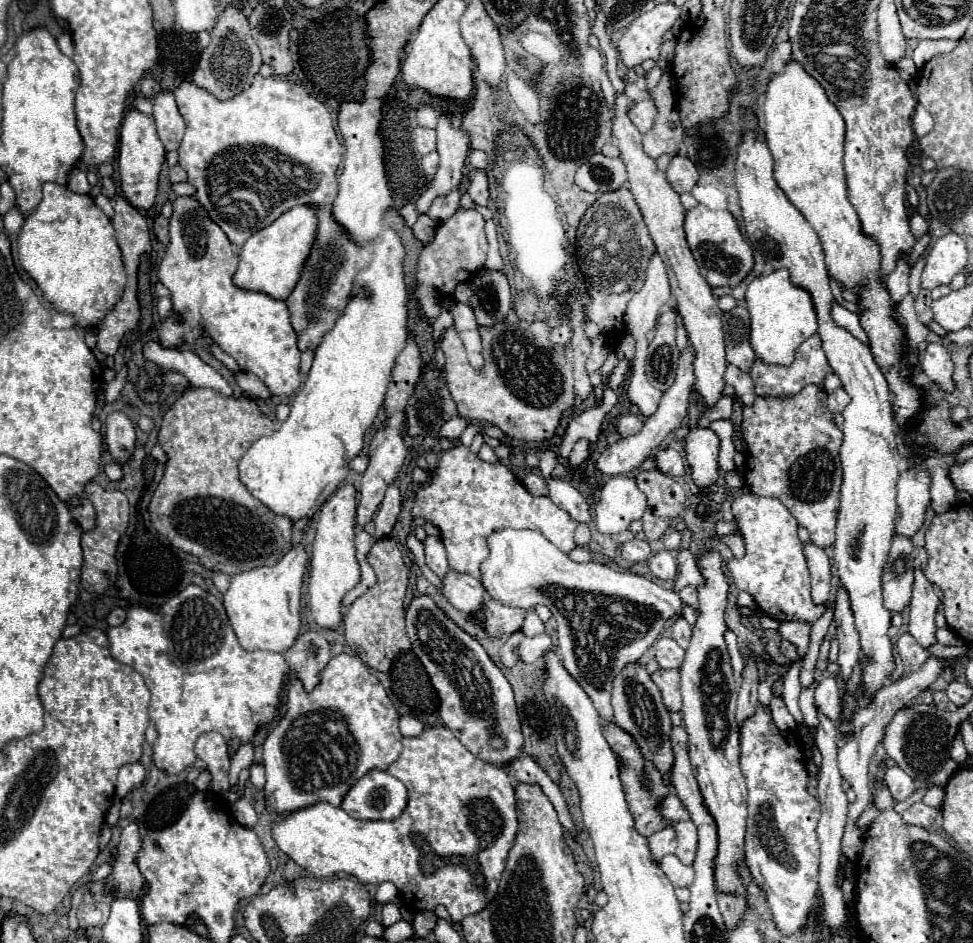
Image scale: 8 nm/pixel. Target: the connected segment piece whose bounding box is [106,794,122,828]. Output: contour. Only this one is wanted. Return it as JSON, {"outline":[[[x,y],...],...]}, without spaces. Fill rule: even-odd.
{"outline":[[[115,794],[115,798],[106,816],[106,823],[110,828],[114,827],[120,819],[121,801],[122,799],[118,798]]]}

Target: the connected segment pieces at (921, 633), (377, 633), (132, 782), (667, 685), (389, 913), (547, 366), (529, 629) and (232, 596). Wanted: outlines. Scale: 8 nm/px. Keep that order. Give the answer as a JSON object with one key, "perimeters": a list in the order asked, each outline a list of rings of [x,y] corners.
{"perimeters":[[[[916,568],[916,580],[910,600],[910,620],[908,620],[908,632],[918,640],[922,648],[930,648],[936,644],[936,608],[940,600],[932,590],[932,584],[926,580],[924,572]]],[[[394,538],[378,540],[368,556],[368,564],[376,572],[376,586],[356,598],[344,616],[344,636],[350,648],[354,648],[360,660],[374,670],[390,670],[394,658],[402,650],[410,650],[410,640],[404,628],[404,596],[408,588],[408,568],[402,560],[400,544]]],[[[134,762],[134,764],[124,764],[118,772],[118,782],[116,782],[116,794],[120,798],[124,798],[130,790],[142,786],[144,782],[144,776],[146,776],[146,770],[140,762]]],[[[656,670],[652,674],[654,684],[662,692],[662,702],[668,712],[680,712],[682,710],[682,696],[680,696],[680,674],[678,670]]],[[[388,902],[388,904],[382,906],[382,924],[384,924],[384,926],[396,924],[400,918],[402,918],[402,914],[400,914],[400,908],[398,908],[396,904]]],[[[568,320],[558,328],[550,328],[546,322],[502,322],[492,328],[480,328],[480,334],[486,360],[484,370],[474,370],[470,366],[454,326],[448,328],[442,338],[442,352],[448,360],[444,380],[456,402],[458,414],[466,420],[494,424],[504,430],[504,434],[518,440],[536,442],[552,438],[562,412],[576,400],[572,388],[572,366],[564,356],[566,344],[572,338]]],[[[528,612],[526,620],[524,620],[524,626],[522,626],[522,632],[526,636],[536,636],[536,634],[542,634],[544,632],[544,622],[536,616],[536,612]]],[[[302,544],[290,548],[290,552],[274,566],[260,566],[248,572],[232,576],[230,588],[224,594],[224,608],[228,620],[244,650],[270,650],[286,652],[300,632],[300,592],[306,572],[308,552]]]]}

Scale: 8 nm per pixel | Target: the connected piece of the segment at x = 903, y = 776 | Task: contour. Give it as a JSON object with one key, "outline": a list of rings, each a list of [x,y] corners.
{"outline":[[[898,766],[886,770],[884,782],[888,784],[892,798],[898,800],[898,802],[900,802],[900,800],[906,800],[906,798],[916,790],[916,788],[914,788],[914,780],[912,780],[904,770],[900,770]]]}

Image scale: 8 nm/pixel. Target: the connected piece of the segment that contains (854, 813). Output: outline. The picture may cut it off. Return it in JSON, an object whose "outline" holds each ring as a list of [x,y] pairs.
{"outline":[[[930,656],[920,670],[916,672],[910,672],[906,676],[902,676],[898,682],[892,682],[888,686],[884,686],[880,692],[878,692],[878,698],[874,698],[874,706],[866,706],[862,710],[858,710],[854,714],[854,720],[852,720],[852,736],[848,738],[848,742],[838,750],[838,768],[840,768],[840,774],[842,778],[852,786],[852,790],[856,792],[856,802],[850,806],[850,814],[848,814],[848,826],[846,826],[846,832],[844,832],[844,838],[842,838],[842,850],[846,854],[848,860],[856,860],[860,854],[862,854],[862,842],[864,842],[864,834],[862,830],[856,828],[856,820],[858,816],[862,814],[862,810],[866,806],[870,806],[872,802],[872,794],[870,794],[870,784],[868,784],[868,762],[872,758],[872,754],[876,752],[876,746],[880,744],[880,740],[884,738],[884,728],[888,726],[888,722],[892,720],[892,716],[904,708],[912,698],[916,698],[922,690],[926,690],[946,668],[954,666],[954,660],[944,660],[944,658],[938,658],[938,656]]]}

